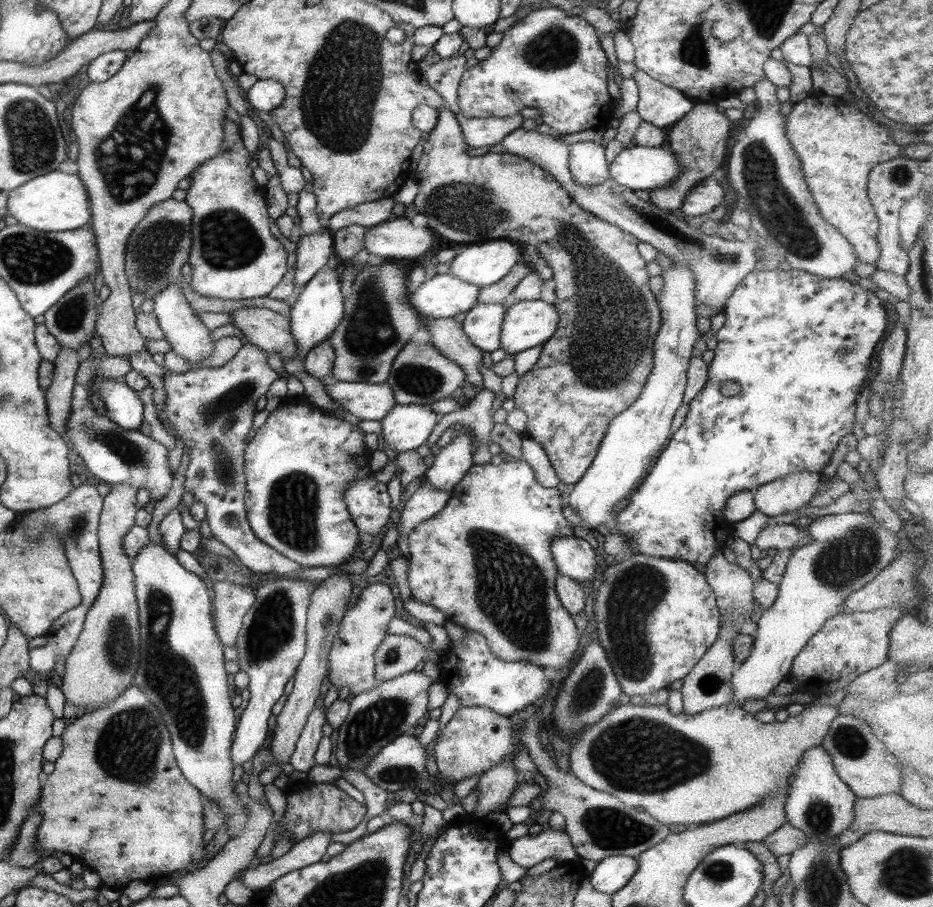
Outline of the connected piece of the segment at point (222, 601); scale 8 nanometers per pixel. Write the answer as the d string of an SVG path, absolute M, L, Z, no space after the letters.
M232 582L215 583L214 609L215 626L223 646L234 645L243 626L243 619L256 603L256 594L252 588L236 585Z

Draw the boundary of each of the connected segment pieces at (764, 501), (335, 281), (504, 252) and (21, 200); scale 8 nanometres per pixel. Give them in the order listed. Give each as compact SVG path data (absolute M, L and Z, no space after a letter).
M807 470L767 482L755 489L756 510L769 518L797 511L807 506L819 492L821 483L822 474Z
M326 272L320 276L312 277L305 284L304 291L288 312L292 336L295 338L298 351L308 352L316 345L329 340L344 316L345 297L340 291L341 275L336 272Z
M501 239L462 248L451 260L449 273L480 287L496 284L522 260L522 246L514 244Z
M64 170L49 172L24 183L14 191L9 191L8 195L8 214L29 228L46 232L64 232L90 225L92 210L89 196L76 172L74 174Z

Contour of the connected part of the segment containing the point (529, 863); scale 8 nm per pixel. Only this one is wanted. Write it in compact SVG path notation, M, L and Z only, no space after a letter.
M555 828L536 835L526 834L509 844L509 857L516 864L528 869L546 858L554 858L557 864L580 861L570 836Z

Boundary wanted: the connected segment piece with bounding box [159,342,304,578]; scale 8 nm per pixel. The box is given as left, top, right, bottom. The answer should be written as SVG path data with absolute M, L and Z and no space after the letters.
M252 343L243 344L240 351L230 360L228 363L224 364L220 368L194 368L190 369L186 372L172 372L166 371L163 380L163 390L165 390L165 407L161 410L159 414L159 420L164 428L169 430L173 437L178 440L178 442L182 442L184 444L185 452L188 454L188 468L186 470L186 478L184 482L184 490L185 492L193 492L195 501L199 500L202 504L204 504L206 509L206 520L208 522L208 526L210 526L210 530L212 531L212 536L216 538L216 540L220 540L224 546L228 546L230 550L234 553L234 558L237 563L241 566L245 566L246 569L250 569L252 573L262 573L268 574L272 573L275 576L284 575L286 578L290 578L293 575L299 575L304 568L298 565L296 562L289 560L288 558L282 556L280 552L276 552L275 548L270 548L267 544L264 544L252 530L250 526L247 512L245 509L245 492L247 485L247 476L246 476L246 459L245 459L245 450L249 445L250 434L252 430L252 422L254 422L254 415L257 413L256 402L270 390L270 384L274 382L274 380L278 380L280 375L276 373L267 362L267 353L261 348L258 348L256 345Z

